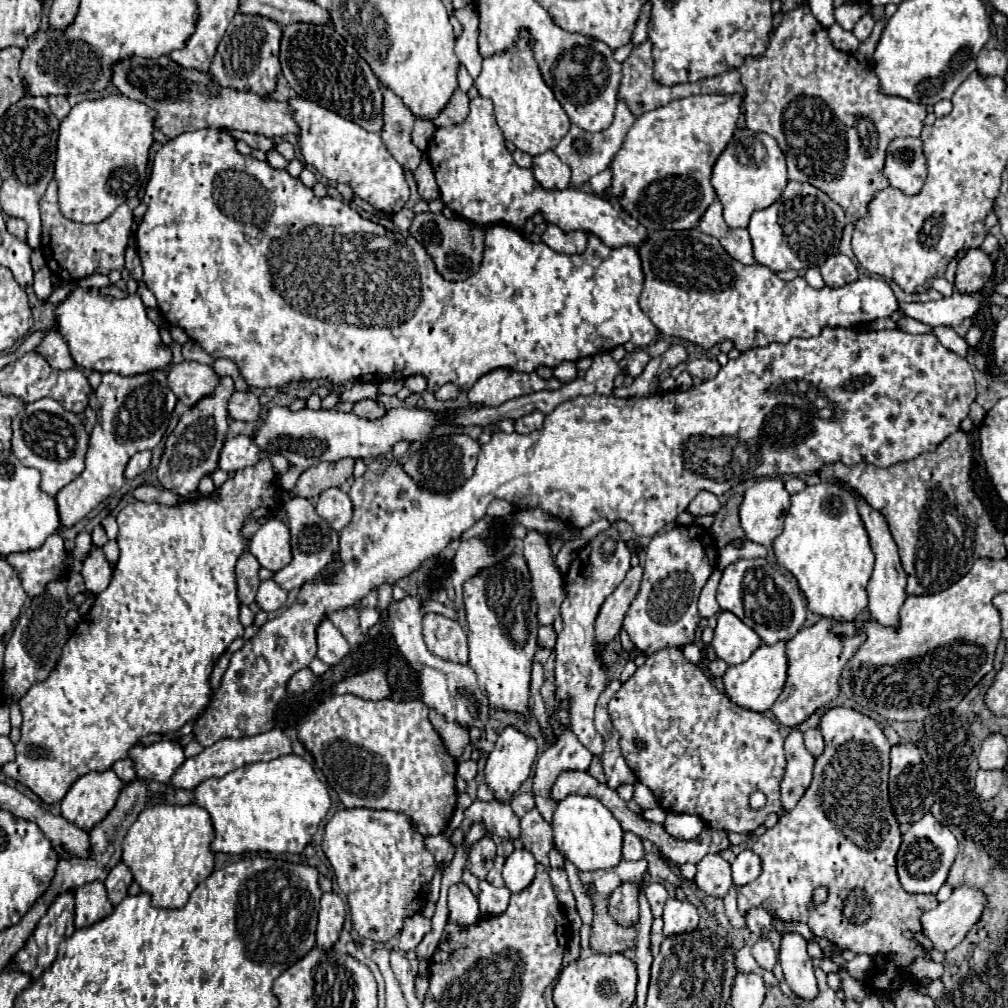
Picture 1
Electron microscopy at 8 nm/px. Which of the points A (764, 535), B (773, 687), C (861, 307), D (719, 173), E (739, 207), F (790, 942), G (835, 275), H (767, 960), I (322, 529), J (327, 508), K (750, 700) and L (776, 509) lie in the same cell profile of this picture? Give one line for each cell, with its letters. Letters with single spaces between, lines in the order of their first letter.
A L
B K
C
D E
F
G
H
I
J

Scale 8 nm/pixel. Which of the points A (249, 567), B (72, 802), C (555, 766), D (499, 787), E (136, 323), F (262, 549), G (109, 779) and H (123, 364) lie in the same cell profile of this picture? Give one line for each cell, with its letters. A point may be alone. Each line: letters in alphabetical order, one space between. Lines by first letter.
A
B G
C
D
E H
F

